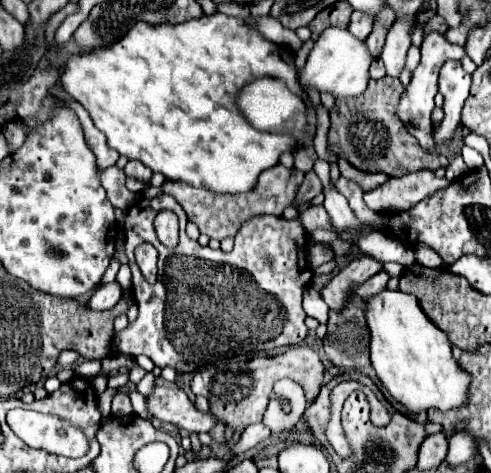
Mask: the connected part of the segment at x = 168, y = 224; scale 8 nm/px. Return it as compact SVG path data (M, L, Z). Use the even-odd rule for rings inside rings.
M160 212L154 220L156 224L156 234L166 246L176 246L178 244L178 218L174 212Z

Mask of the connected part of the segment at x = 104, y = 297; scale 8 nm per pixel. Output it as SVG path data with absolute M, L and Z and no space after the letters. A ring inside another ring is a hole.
M108 282L108 284L100 284L94 294L90 296L88 306L92 306L94 310L110 310L114 308L114 304L122 298L122 288L118 282Z

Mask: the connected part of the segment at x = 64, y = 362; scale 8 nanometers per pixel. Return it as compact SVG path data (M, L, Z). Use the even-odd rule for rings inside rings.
M62 350L60 356L58 356L58 364L60 364L62 368L70 368L70 366L74 366L78 360L80 360L80 354L74 352L74 350Z

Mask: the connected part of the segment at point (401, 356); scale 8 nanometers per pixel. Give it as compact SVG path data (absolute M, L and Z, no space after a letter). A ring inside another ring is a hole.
M384 290L366 300L366 322L370 328L370 358L372 366L382 382L382 386L392 394L394 400L404 404L408 412L420 412L428 408L450 410L458 408L466 402L466 390L470 384L470 376L462 372L452 356L452 344L448 336L432 324L432 320L422 312L420 302L412 294L404 294L400 290Z

